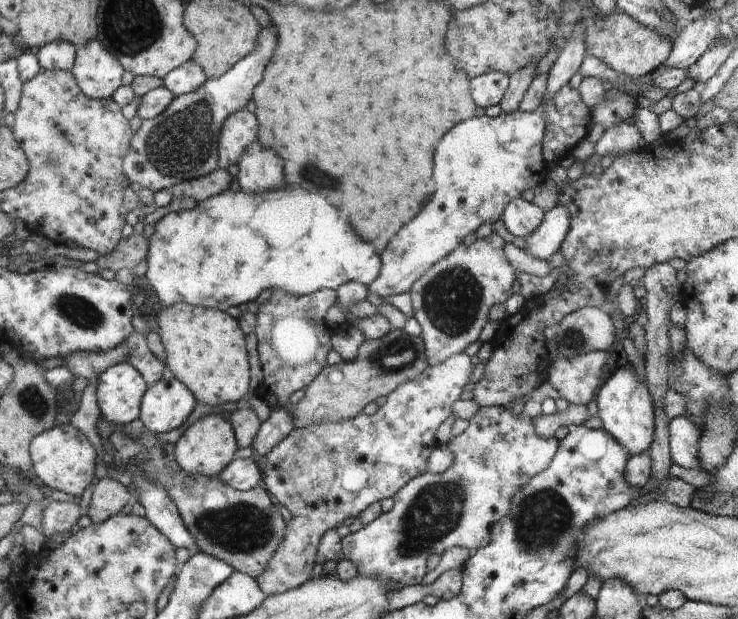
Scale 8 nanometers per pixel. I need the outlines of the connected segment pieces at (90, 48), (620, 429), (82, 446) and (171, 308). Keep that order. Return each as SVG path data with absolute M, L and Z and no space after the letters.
M97 38L79 49L73 71L82 90L93 99L108 99L122 84L122 66Z
M620 367L597 390L597 416L603 422L603 429L610 433L630 455L640 454L651 448L655 440L655 404L647 383L640 380L634 367Z
M73 422L57 424L48 432L39 434L31 444L35 462L32 477L54 490L62 490L74 496L82 496L90 484L96 483L96 460L98 452L87 437Z
M176 303L160 309L156 332L160 334L169 375L180 379L202 404L218 406L240 400L248 390L250 370L244 334L226 311Z

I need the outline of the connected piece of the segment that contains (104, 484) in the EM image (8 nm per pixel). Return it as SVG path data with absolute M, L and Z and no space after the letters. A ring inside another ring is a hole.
M105 477L96 483L91 505L89 506L89 516L94 524L106 522L108 518L120 512L128 504L128 490L120 484L119 478Z

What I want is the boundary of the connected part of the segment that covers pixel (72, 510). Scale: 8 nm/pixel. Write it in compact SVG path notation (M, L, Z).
M52 500L50 506L46 509L45 530L42 532L48 538L53 537L55 534L68 533L80 522L80 518L82 518L80 503Z

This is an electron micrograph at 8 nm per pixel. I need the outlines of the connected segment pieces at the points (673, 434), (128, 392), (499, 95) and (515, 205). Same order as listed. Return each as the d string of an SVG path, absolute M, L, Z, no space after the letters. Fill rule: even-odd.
M684 415L669 421L669 451L673 464L703 469L699 461L701 435L702 430Z
M128 362L108 367L99 377L98 385L99 405L110 424L120 427L138 418L147 381L136 367Z
M490 71L472 80L472 94L476 94L476 102L482 108L500 104L510 86L510 76L502 71Z
M515 198L503 214L505 227L514 235L526 238L534 233L543 222L545 212L540 210L532 201Z

